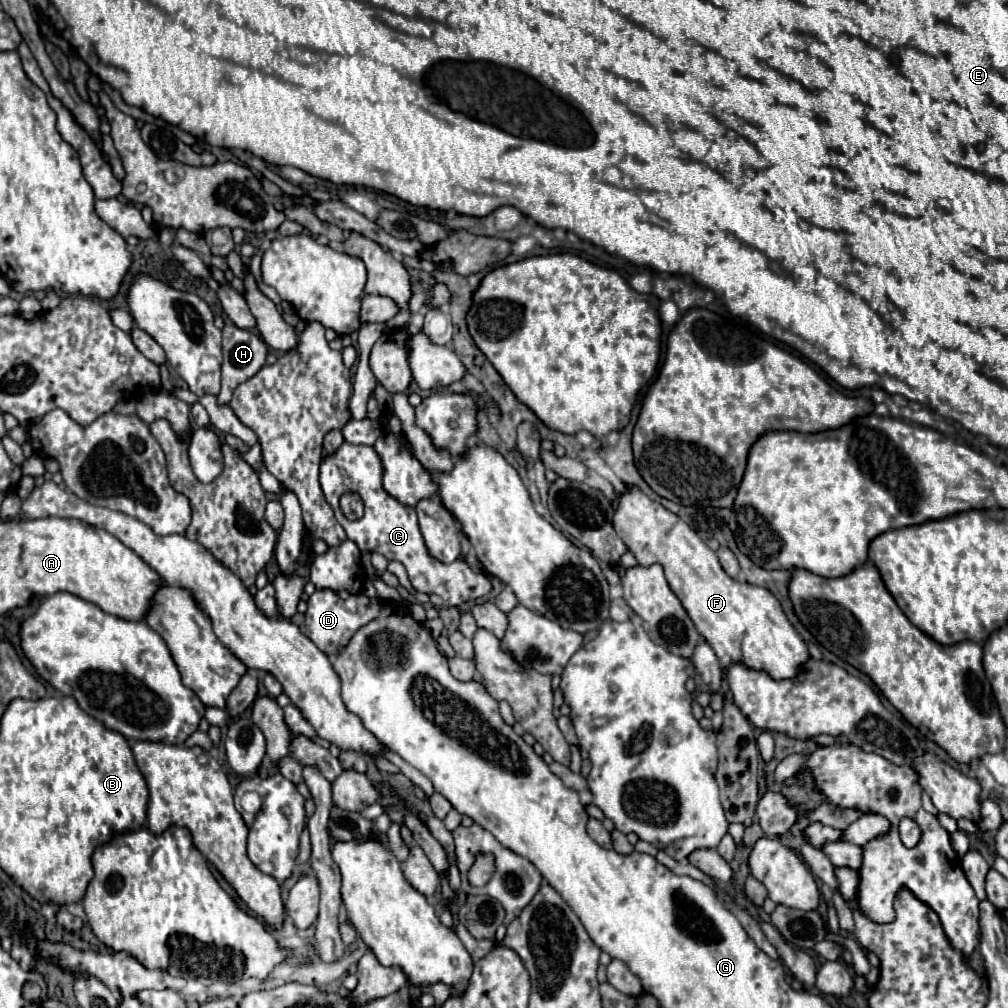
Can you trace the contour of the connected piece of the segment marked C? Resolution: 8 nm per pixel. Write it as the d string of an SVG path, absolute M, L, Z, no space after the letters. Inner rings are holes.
M343 443L337 453L329 455L321 463L321 489L325 493L327 503L335 511L337 521L345 529L347 537L357 543L357 547L363 553L381 553L389 561L399 561L405 565L409 579L413 587L421 593L435 593L443 599L447 607L457 607L469 599L483 597L491 591L491 581L485 573L473 573L469 565L463 559L457 559L453 563L441 563L433 557L429 557L419 525L417 525L417 515L413 507L405 507L399 501L393 501L381 485L381 459L373 451L373 447L367 445L351 445ZM345 493L357 493L363 503L365 503L365 515L359 521L349 521L339 507L339 499Z

